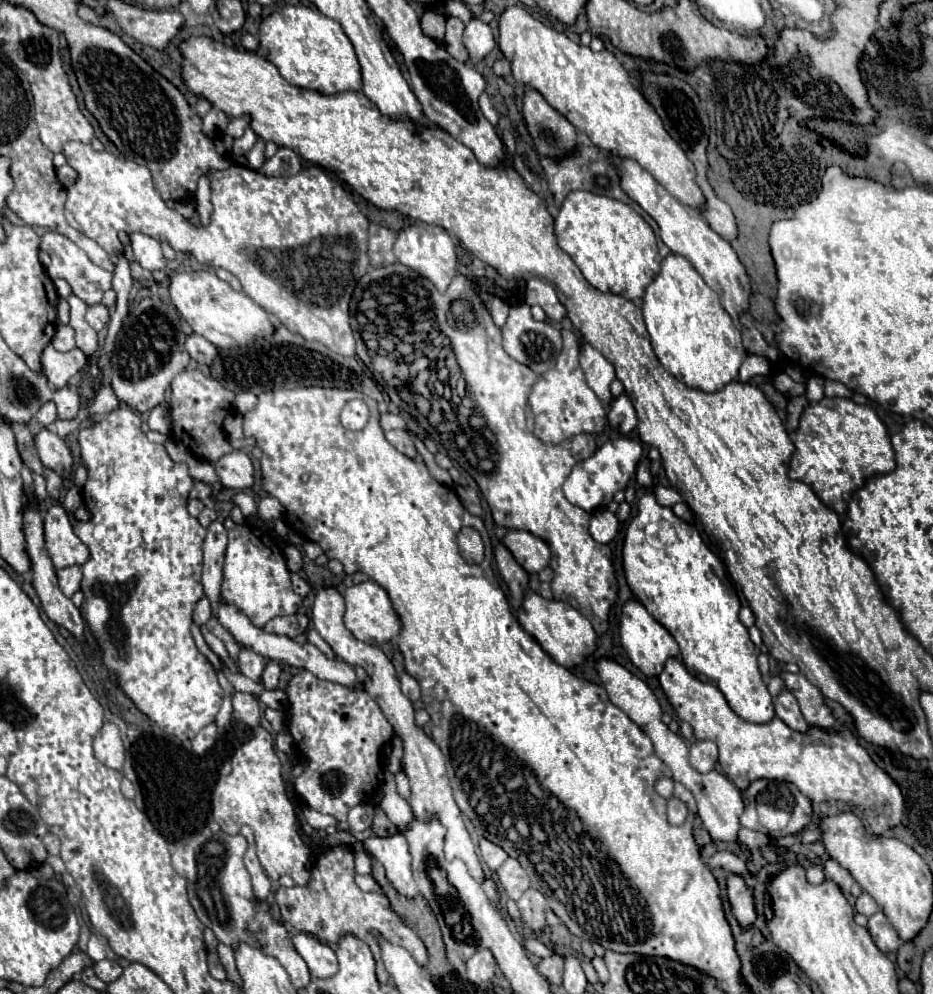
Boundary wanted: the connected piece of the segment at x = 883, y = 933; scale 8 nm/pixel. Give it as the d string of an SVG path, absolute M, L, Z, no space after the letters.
M878 911L876 915L872 915L868 919L868 931L870 931L876 947L882 953L892 953L892 951L896 951L902 945L902 939L898 937L898 933L888 923L888 919L886 919L886 915L882 911Z

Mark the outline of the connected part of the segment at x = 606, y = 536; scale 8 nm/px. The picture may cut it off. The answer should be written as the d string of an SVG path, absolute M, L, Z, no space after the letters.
M600 509L592 514L589 523L589 533L598 543L610 543L619 531L619 521L608 509Z

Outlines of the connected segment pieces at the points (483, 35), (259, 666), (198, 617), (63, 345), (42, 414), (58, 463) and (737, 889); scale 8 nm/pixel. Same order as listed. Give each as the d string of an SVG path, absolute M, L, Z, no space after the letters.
M472 19L464 31L464 45L466 45L472 61L484 59L496 45L492 27L480 19Z
M242 649L238 655L238 667L240 667L240 673L246 675L248 679L260 681L264 671L264 659L250 649Z
M204 597L198 605L196 605L196 609L194 609L194 623L200 627L200 625L206 625L208 623L208 619L210 619L210 601Z
M58 325L56 327L56 335L54 335L56 339L54 339L54 343L56 343L56 349L58 351L70 351L70 349L74 349L74 331L68 327L68 325Z
M46 403L38 413L36 413L36 419L44 425L44 427L50 427L54 421L56 421L56 405L54 403Z
M42 429L36 437L36 451L44 467L56 471L60 477L66 477L72 471L72 455L64 439L60 439L56 433Z
M728 875L726 879L726 895L732 907L732 915L738 921L740 929L748 929L756 921L756 907L754 907L754 893L748 883L740 875Z

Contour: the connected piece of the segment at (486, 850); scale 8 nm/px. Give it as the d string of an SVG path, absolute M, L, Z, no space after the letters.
M480 839L480 851L482 851L482 859L490 867L490 871L498 871L500 865L508 859L506 851L500 849L498 845L492 845L492 841L488 841L488 839Z

